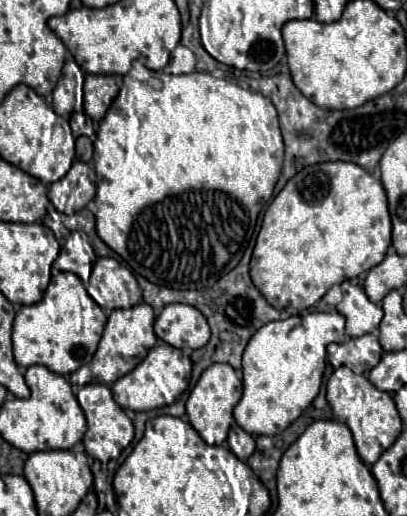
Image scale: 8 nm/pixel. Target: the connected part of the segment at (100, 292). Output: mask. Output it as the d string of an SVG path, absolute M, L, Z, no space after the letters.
M115 258L95 260L87 292L107 312L115 308L131 308L141 302L141 288L135 276Z

